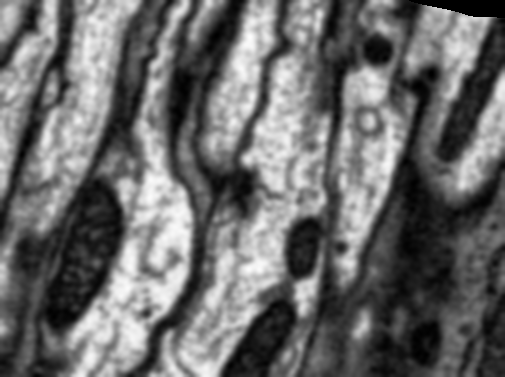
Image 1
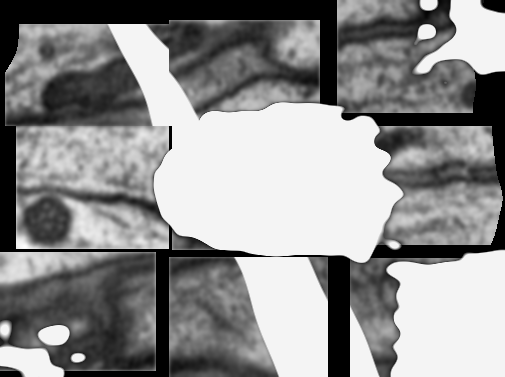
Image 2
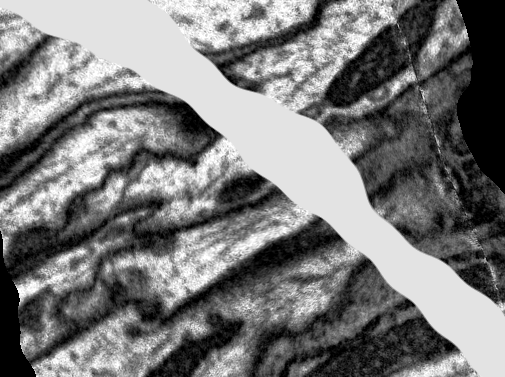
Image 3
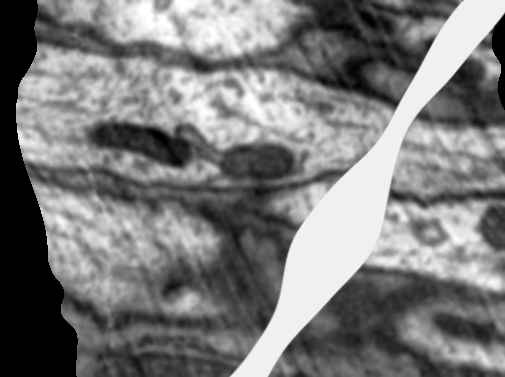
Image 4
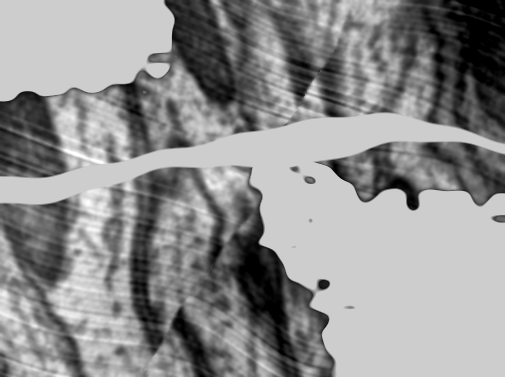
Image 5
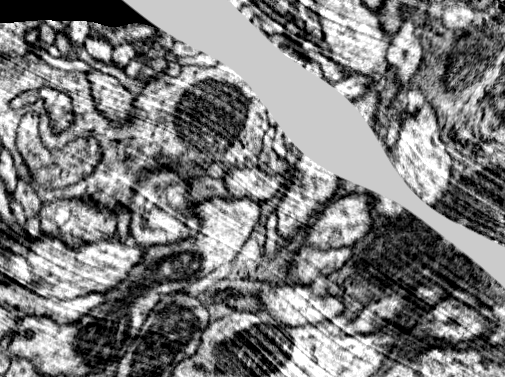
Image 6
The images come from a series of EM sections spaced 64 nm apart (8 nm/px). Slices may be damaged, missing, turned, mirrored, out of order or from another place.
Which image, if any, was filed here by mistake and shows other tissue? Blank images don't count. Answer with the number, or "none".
6

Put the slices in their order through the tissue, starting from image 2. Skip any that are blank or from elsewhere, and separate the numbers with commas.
2, 4, 1, 3, 5

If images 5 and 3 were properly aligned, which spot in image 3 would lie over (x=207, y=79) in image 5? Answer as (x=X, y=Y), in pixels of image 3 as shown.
(x=343, y=81)

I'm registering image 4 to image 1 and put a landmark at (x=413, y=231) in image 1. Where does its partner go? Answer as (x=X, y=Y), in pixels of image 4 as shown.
(x=278, y=265)

